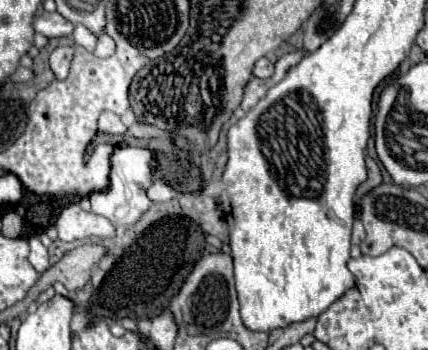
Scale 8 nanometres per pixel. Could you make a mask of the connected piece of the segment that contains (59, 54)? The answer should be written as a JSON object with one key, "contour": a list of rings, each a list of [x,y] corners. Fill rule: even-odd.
{"contour":[[[74,46],[56,48],[56,50],[50,54],[50,68],[54,70],[56,78],[62,80],[62,78],[68,76],[68,68],[70,68],[72,56],[74,56]]]}

